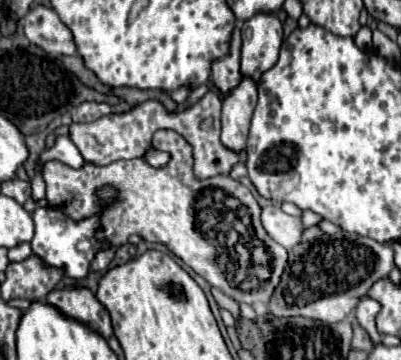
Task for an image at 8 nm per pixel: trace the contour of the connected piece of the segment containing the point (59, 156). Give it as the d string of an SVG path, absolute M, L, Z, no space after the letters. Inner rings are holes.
M56 136L56 142L52 148L44 148L38 162L36 164L36 171L42 169L46 160L60 160L64 164L70 164L72 168L80 168L82 162L82 154L80 150L74 146L74 142L70 140L70 136Z

